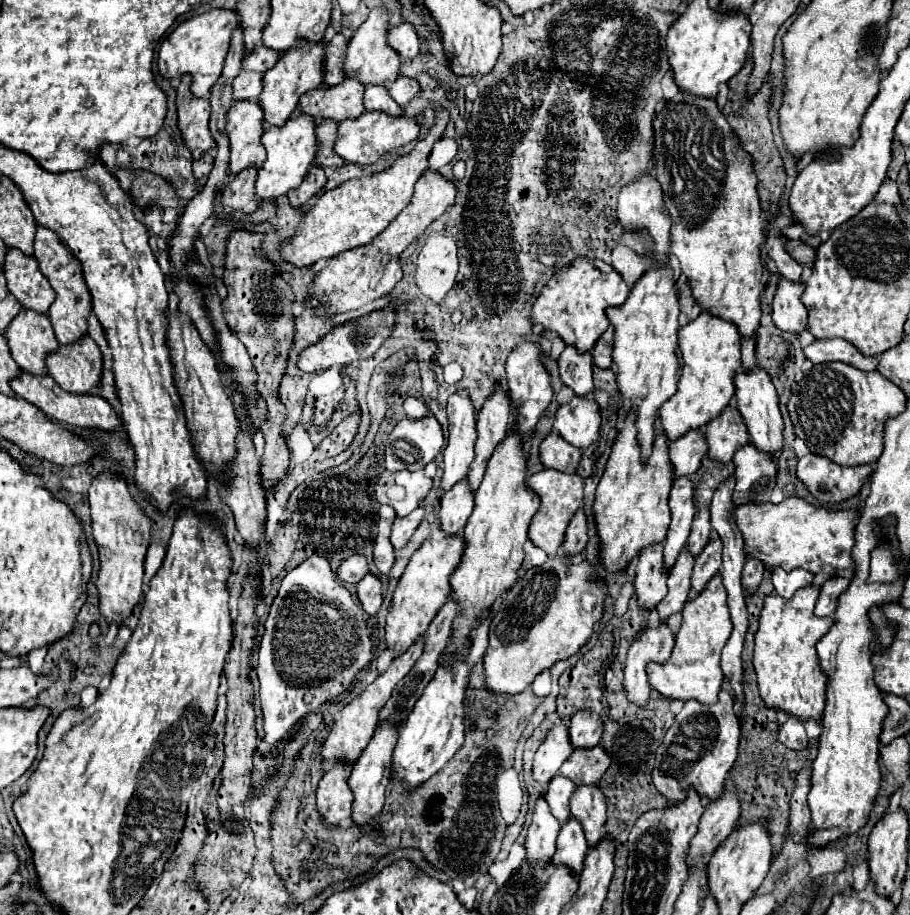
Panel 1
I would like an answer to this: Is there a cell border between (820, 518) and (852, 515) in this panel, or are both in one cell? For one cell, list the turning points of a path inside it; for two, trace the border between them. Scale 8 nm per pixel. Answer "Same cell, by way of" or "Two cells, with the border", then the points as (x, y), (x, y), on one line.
Same cell, by way of (836, 521)

